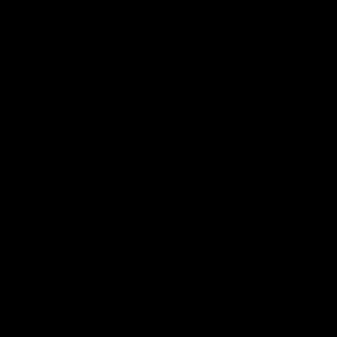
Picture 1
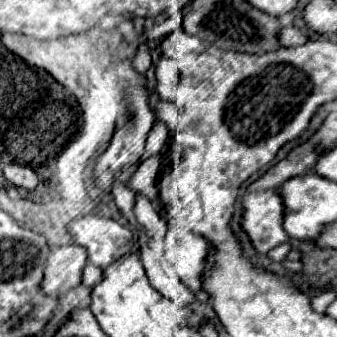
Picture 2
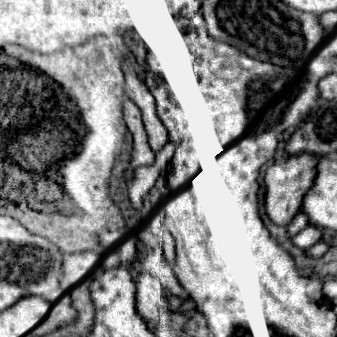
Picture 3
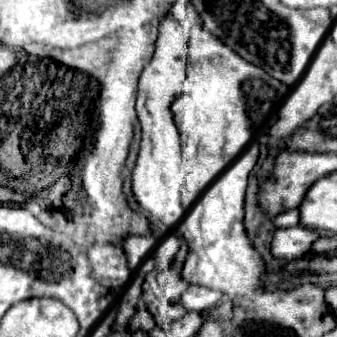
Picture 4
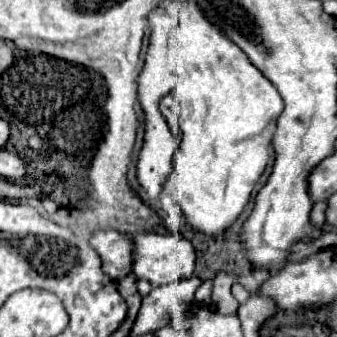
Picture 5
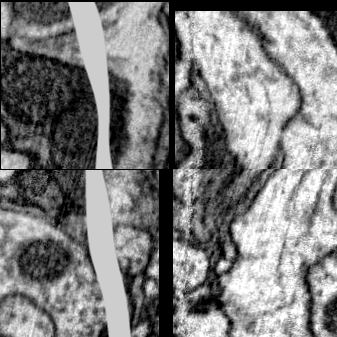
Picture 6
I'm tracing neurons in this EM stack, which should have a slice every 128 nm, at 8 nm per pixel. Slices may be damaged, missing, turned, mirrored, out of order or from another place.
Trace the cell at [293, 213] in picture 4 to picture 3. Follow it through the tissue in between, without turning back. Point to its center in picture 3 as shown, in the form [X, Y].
[300, 222]

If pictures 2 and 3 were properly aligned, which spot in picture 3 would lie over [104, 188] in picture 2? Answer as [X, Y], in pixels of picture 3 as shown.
[113, 200]

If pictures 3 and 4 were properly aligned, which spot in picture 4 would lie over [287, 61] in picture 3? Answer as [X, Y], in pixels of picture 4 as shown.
[278, 62]

